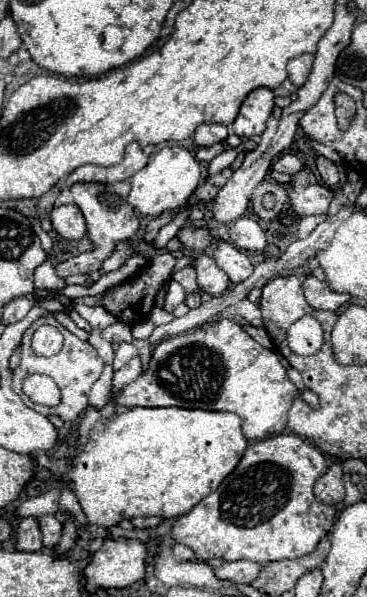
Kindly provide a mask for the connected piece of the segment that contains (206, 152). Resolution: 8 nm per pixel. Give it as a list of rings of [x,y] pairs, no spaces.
[[[212,144],[212,146],[198,146],[196,150],[196,160],[204,160],[210,162],[214,156],[218,156],[224,150],[222,144]]]

